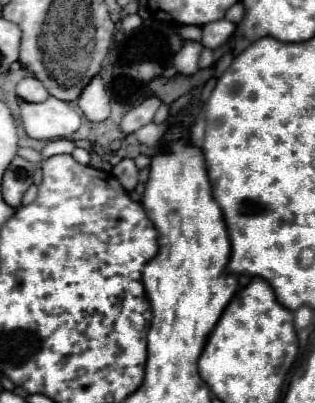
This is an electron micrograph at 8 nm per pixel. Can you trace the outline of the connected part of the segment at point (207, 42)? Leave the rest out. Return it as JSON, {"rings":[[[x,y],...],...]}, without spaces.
{"rings":[[[220,19],[220,21],[214,21],[214,23],[208,23],[202,27],[202,45],[204,47],[210,47],[210,49],[218,49],[220,45],[224,45],[230,35],[234,33],[232,29],[234,23],[226,21],[226,19]]]}

